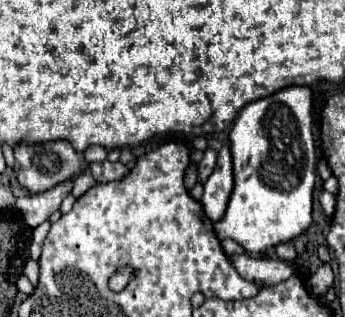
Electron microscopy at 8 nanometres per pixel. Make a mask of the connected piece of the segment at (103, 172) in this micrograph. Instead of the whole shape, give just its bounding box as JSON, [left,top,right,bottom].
[90,161,128,183]

